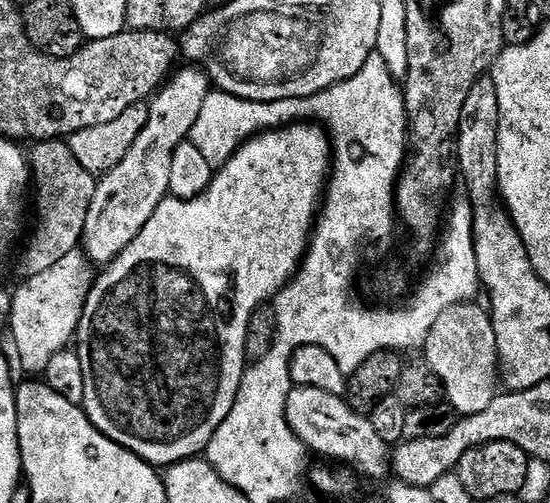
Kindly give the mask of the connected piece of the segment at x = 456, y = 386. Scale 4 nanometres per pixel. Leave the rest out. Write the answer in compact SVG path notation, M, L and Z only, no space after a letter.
M475 301L459 302L457 306L446 308L446 312L434 320L434 328L430 328L422 347L423 361L440 382L447 405L460 416L484 412L498 393L498 359L492 315L483 305L476 305Z

